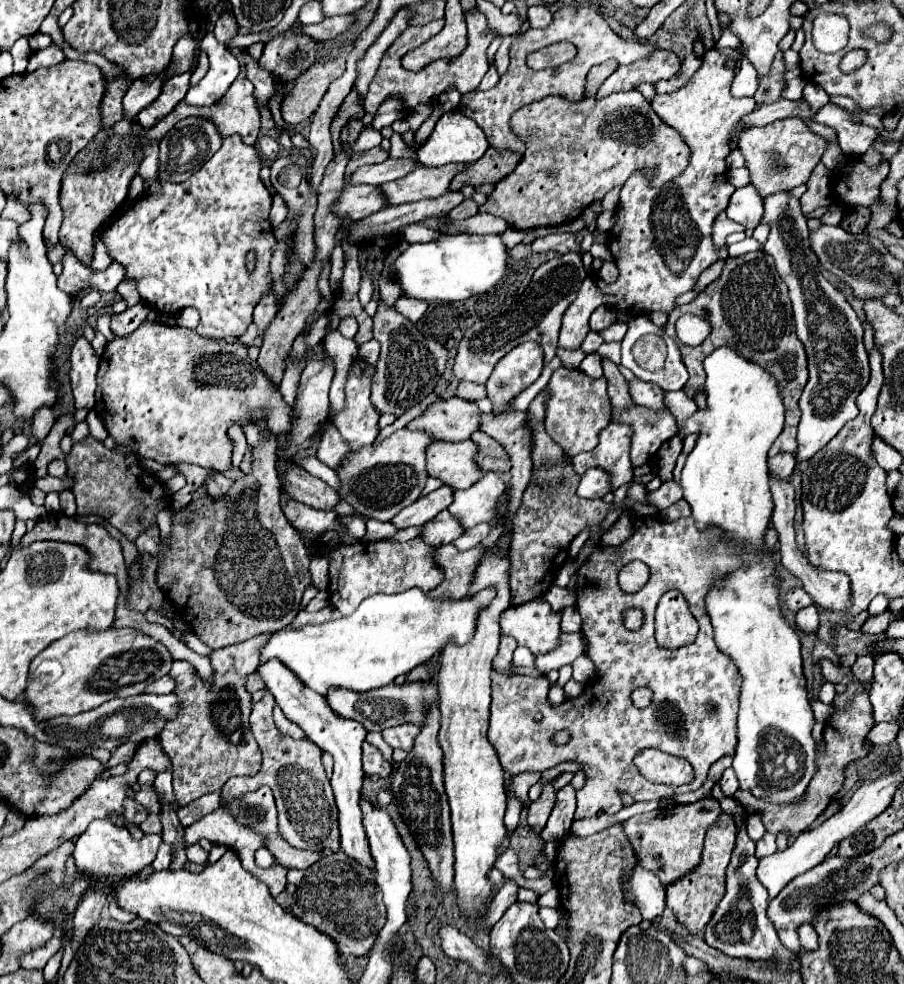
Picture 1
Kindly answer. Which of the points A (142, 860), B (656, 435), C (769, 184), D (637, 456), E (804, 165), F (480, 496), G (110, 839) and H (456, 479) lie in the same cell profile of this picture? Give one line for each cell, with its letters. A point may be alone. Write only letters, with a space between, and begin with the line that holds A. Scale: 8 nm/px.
A G
B D
C E
F
H

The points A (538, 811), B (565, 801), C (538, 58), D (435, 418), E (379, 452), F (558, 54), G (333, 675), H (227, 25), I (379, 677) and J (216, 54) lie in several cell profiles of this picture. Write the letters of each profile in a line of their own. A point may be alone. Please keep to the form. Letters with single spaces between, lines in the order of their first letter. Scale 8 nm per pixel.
A
B
C F
D
E
G I
H
J

